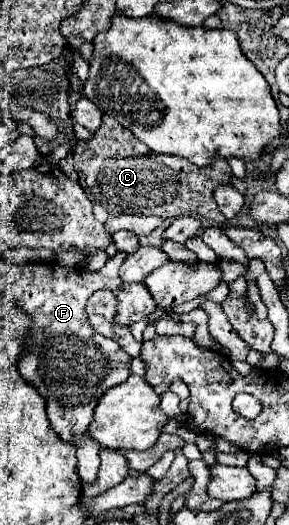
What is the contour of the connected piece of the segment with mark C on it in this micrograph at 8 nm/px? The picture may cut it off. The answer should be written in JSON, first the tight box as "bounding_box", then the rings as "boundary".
{"bounding_box":[73,114,231,224],"boundary":[[[107,114],[103,116],[101,128],[95,132],[95,138],[87,142],[75,142],[73,156],[75,156],[75,170],[85,178],[93,202],[107,208],[109,214],[143,214],[143,216],[159,216],[159,218],[179,218],[179,216],[195,214],[199,218],[217,224],[225,220],[225,216],[219,212],[213,200],[213,188],[219,184],[229,184],[231,180],[231,168],[223,158],[215,158],[213,166],[205,166],[205,170],[201,170],[191,162],[185,162],[185,158],[181,156],[155,154],[131,130],[125,130],[113,116]]]}

